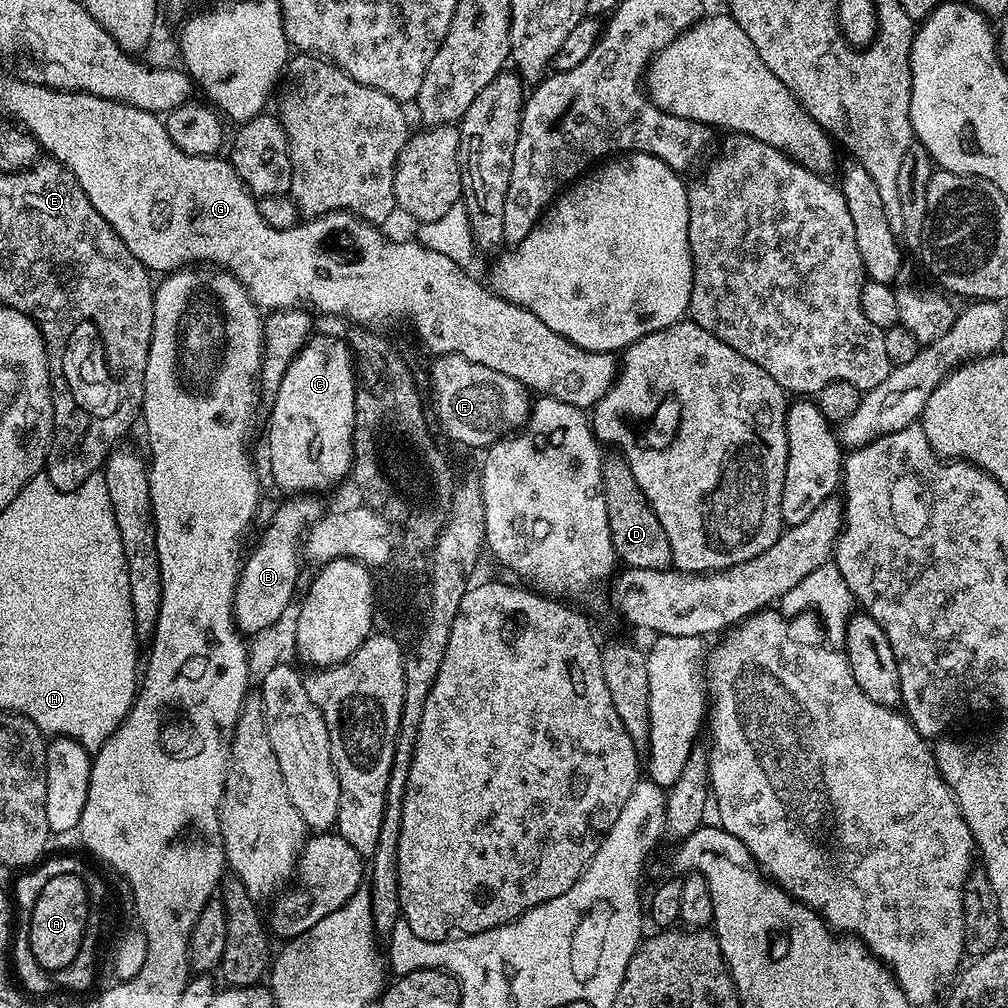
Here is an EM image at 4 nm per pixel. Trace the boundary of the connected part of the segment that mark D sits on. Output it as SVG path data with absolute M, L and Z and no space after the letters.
M619 454L605 459L604 497L606 498L606 514L610 518L612 541L616 551L616 559L621 565L642 570L662 570L673 567L670 538L666 538L666 530L662 530L662 522L658 522L658 514L650 506L650 502L642 494L634 474L630 474L628 463Z

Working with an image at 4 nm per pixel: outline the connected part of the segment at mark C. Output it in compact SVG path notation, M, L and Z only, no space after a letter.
M313 335L302 347L296 357L290 362L286 374L282 378L282 386L278 386L278 394L270 402L272 417L268 420L268 464L272 467L272 480L281 488L284 494L306 494L318 492L321 486L332 486L340 479L347 477L352 471L352 435L354 434L354 414L356 413L356 395L358 375L354 367L354 354L347 339L336 336Z

